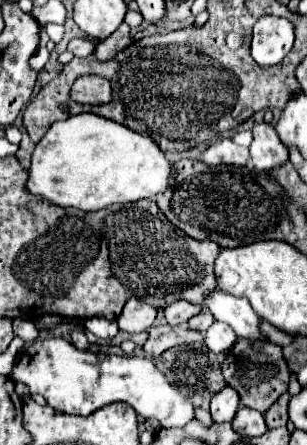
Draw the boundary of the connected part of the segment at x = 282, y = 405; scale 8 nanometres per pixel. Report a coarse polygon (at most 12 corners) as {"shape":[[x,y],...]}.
{"shape":[[282,393],[274,407],[264,413],[268,427],[288,421],[290,395]]}

